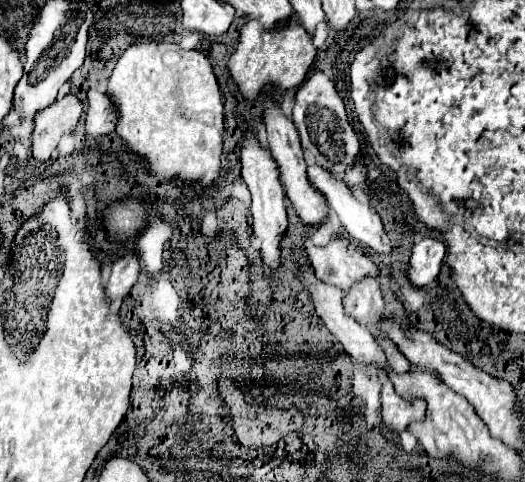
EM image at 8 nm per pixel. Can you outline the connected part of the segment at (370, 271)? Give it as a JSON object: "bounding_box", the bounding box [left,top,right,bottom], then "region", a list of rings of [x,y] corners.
{"bounding_box":[304,238,378,290],"region":[[[310,238],[304,240],[316,276],[322,282],[334,284],[342,290],[350,288],[350,284],[360,282],[364,276],[378,278],[378,268],[374,262],[362,252],[350,254],[348,244],[350,242],[346,238],[332,238],[324,248],[318,248],[310,242]]]}

